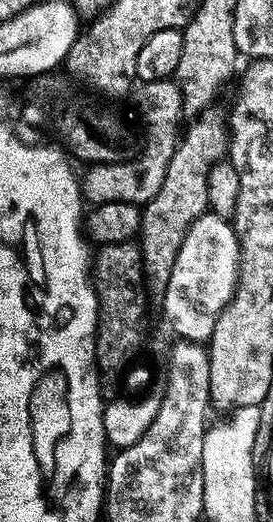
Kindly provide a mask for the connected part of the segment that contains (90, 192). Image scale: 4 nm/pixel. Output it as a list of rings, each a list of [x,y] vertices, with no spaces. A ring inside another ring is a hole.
[[[173,78],[155,82],[143,80],[136,85],[135,96],[141,99],[141,128],[145,131],[145,141],[142,144],[140,141],[139,144],[141,156],[134,155],[130,159],[118,161],[117,164],[92,165],[88,169],[89,173],[80,177],[82,197],[90,205],[127,202],[144,206],[151,198],[155,198],[155,194],[159,194],[159,186],[163,186],[163,177],[167,175],[167,165],[171,162],[171,154],[175,154],[179,143],[179,133],[183,128],[180,86]]]

